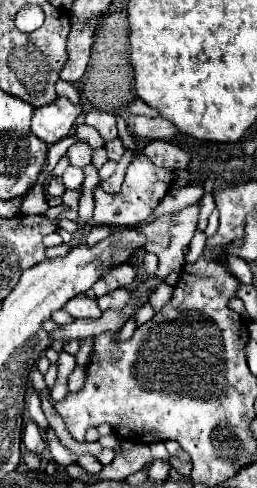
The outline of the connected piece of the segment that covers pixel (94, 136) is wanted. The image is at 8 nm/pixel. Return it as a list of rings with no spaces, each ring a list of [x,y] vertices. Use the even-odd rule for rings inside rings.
[[[82,124],[76,128],[75,135],[78,141],[87,142],[94,149],[104,148],[105,140],[100,136],[100,134],[88,125]]]

